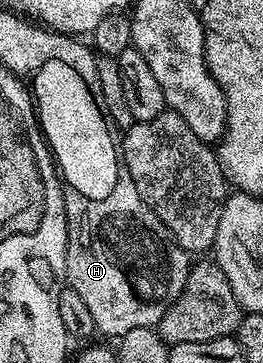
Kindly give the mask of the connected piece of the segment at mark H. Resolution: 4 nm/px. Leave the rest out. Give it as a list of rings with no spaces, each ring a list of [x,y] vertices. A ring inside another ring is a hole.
[[[51,58],[39,68],[31,78],[31,95],[37,109],[37,122],[45,136],[45,143],[53,154],[53,159],[63,177],[64,183],[72,190],[65,192],[65,217],[69,227],[67,238],[67,254],[65,255],[65,280],[68,287],[83,298],[91,318],[95,318],[95,326],[100,335],[119,338],[127,334],[127,330],[152,328],[167,314],[167,310],[179,298],[183,286],[187,282],[187,274],[191,267],[190,253],[185,252],[173,241],[173,236],[159,222],[159,218],[143,202],[143,198],[127,200],[117,206],[113,214],[95,214],[95,200],[107,198],[113,190],[121,190],[121,186],[129,186],[131,174],[127,166],[113,166],[123,159],[121,145],[115,145],[111,152],[93,152],[91,148],[91,122],[101,122],[107,115],[103,90],[99,90],[98,74],[91,74],[91,82],[85,78],[77,78],[77,74],[63,74],[65,68],[59,68],[57,74],[51,74]],[[105,176],[103,188],[99,188],[99,178]]]

